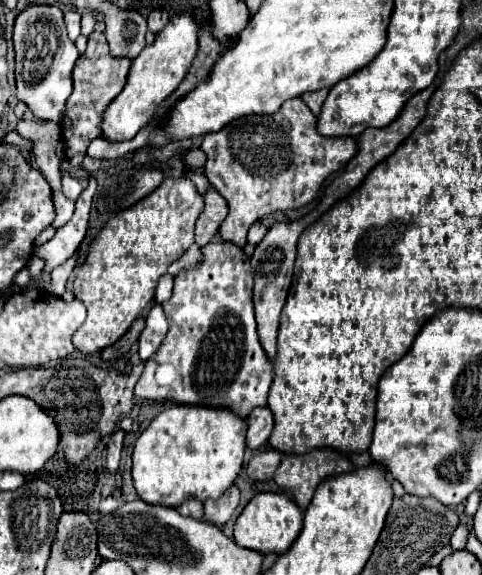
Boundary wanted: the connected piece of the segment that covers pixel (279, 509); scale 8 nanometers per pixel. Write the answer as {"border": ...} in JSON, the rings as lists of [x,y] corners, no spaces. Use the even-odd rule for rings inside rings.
{"border":[[[258,493],[248,501],[244,511],[238,515],[238,519],[234,523],[234,541],[240,547],[252,549],[252,551],[258,551],[264,555],[266,553],[280,555],[300,535],[302,519],[304,519],[302,509],[290,497],[286,497],[282,493]]]}

